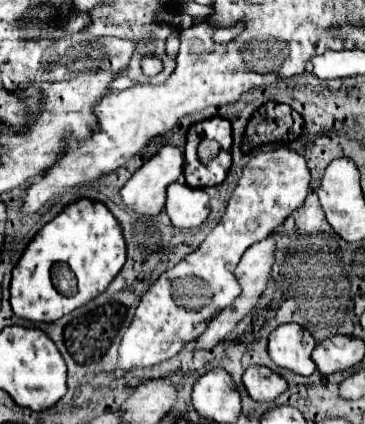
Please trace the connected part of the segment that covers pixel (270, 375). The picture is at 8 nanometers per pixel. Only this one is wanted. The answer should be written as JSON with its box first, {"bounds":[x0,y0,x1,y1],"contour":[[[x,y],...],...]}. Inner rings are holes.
{"bounds":[243,367,287,403],"contour":[[[249,367],[243,375],[243,385],[249,397],[257,403],[273,403],[287,391],[285,379],[267,367]]]}

